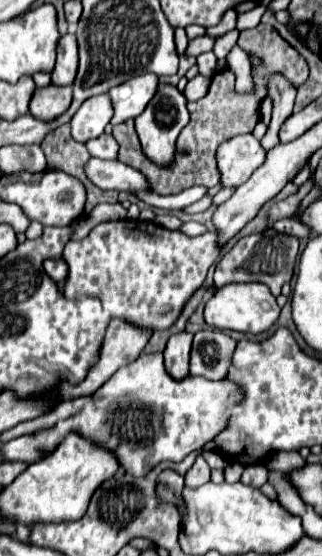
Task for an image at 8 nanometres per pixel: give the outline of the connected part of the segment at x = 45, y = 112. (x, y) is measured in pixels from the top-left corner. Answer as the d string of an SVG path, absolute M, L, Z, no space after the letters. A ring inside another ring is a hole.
M36 87L34 95L30 99L30 113L34 117L42 117L42 121L56 119L56 115L62 115L72 101L72 87Z

